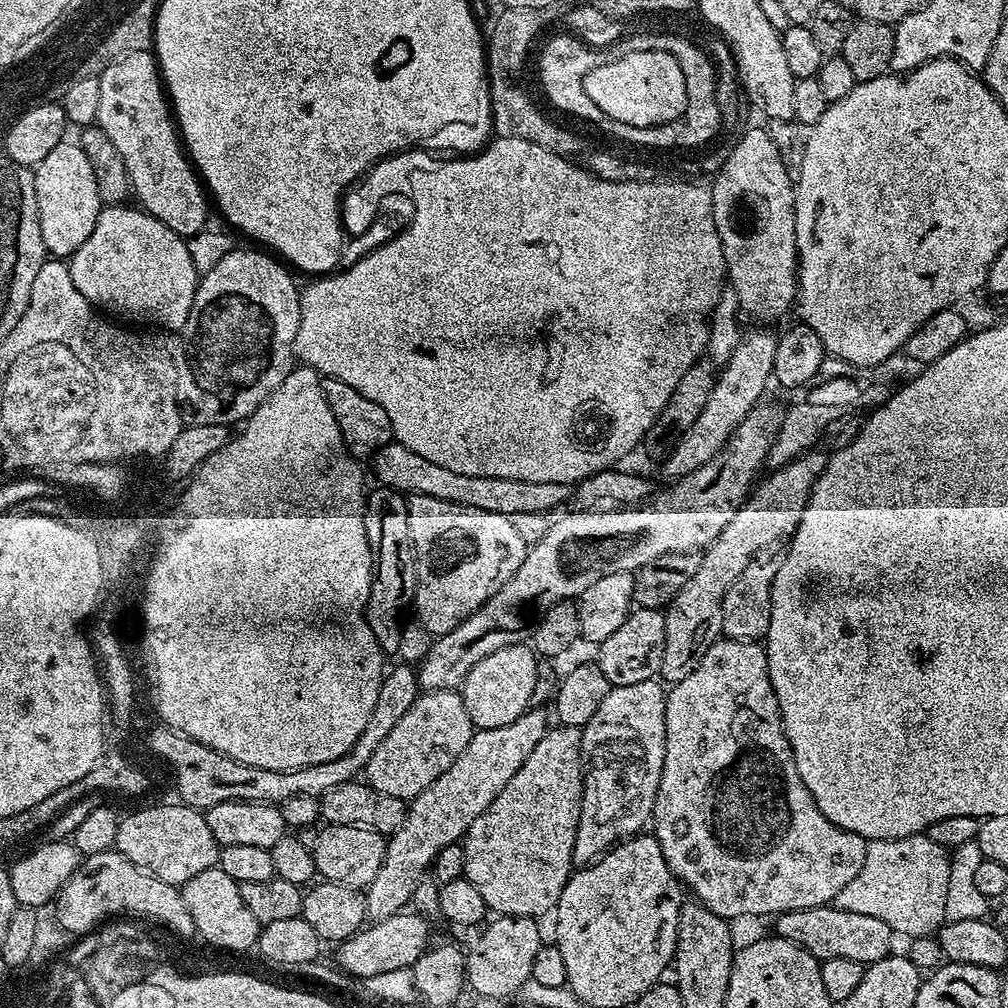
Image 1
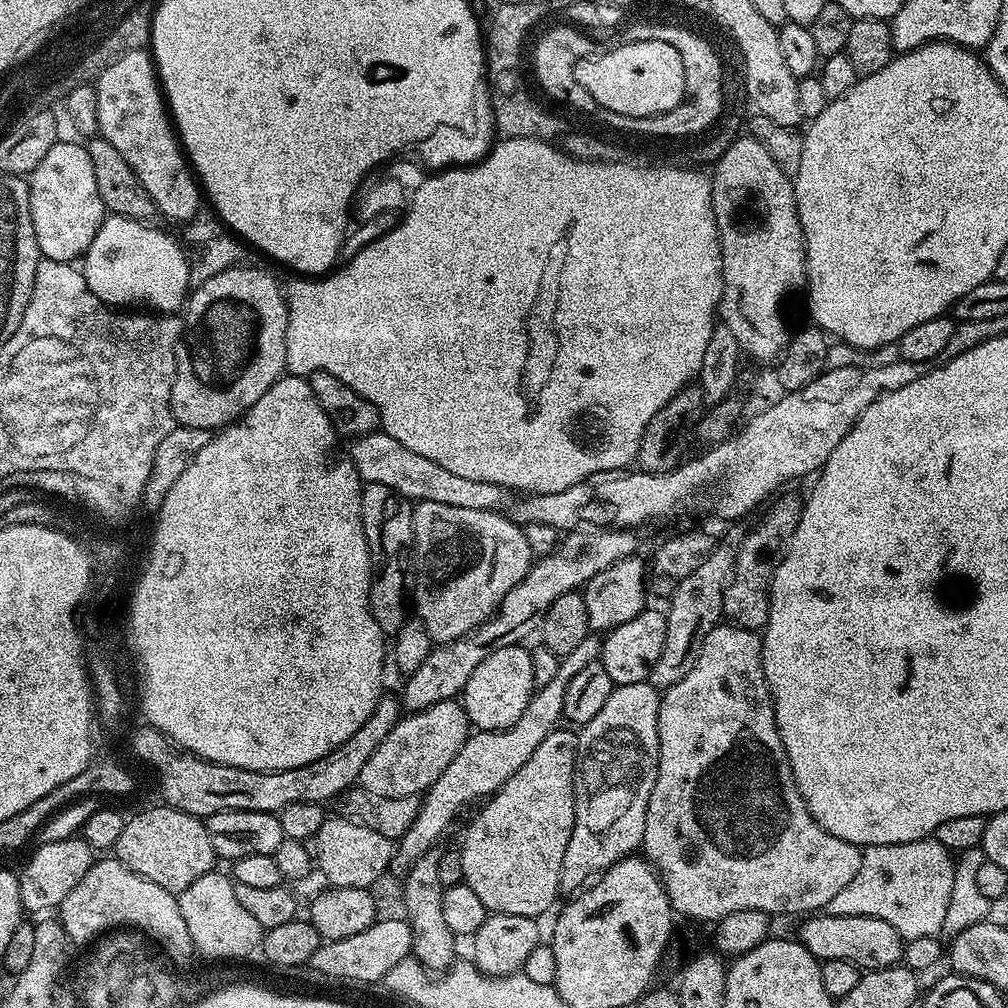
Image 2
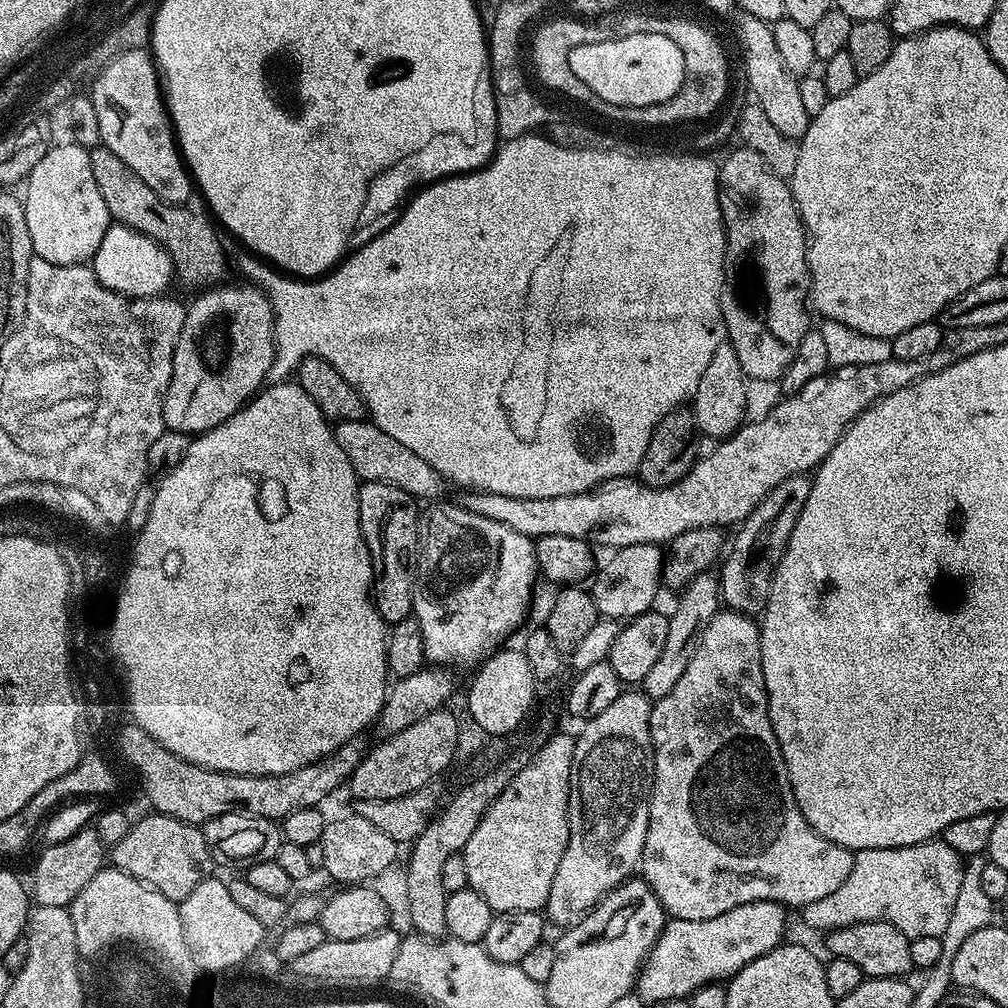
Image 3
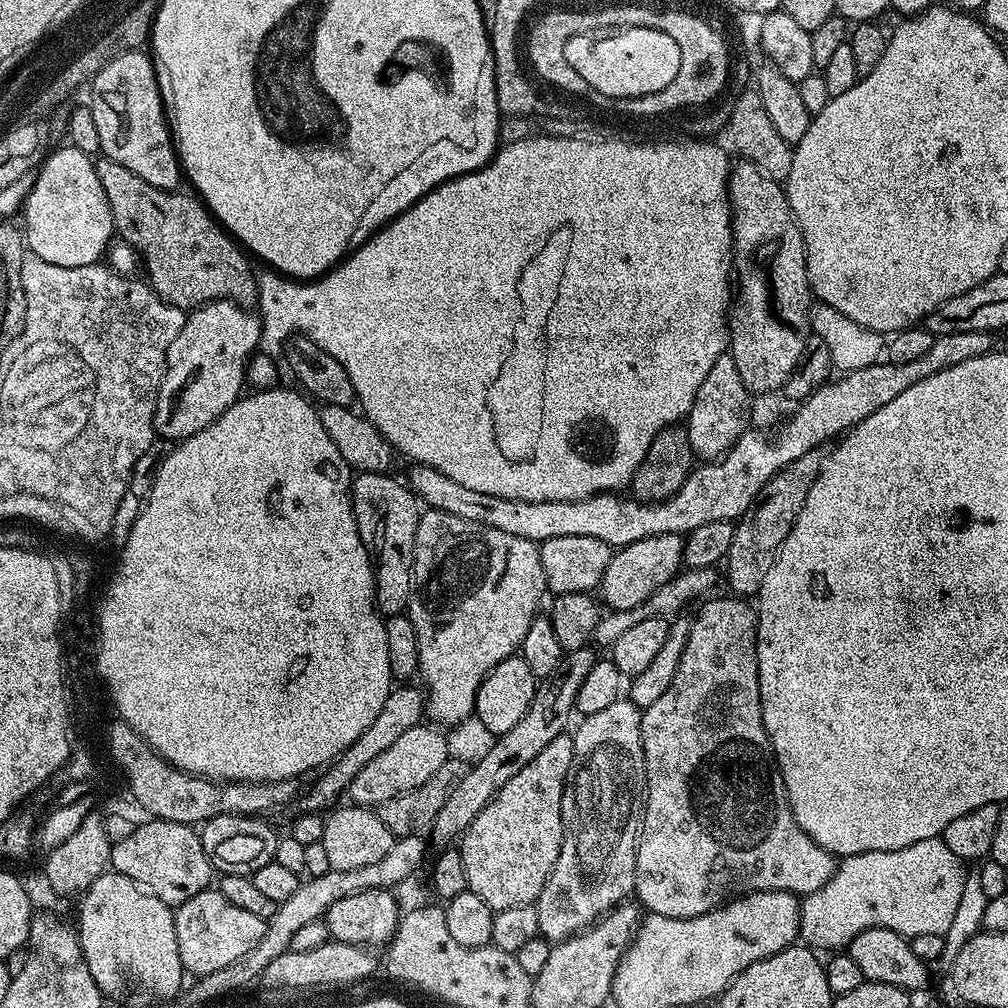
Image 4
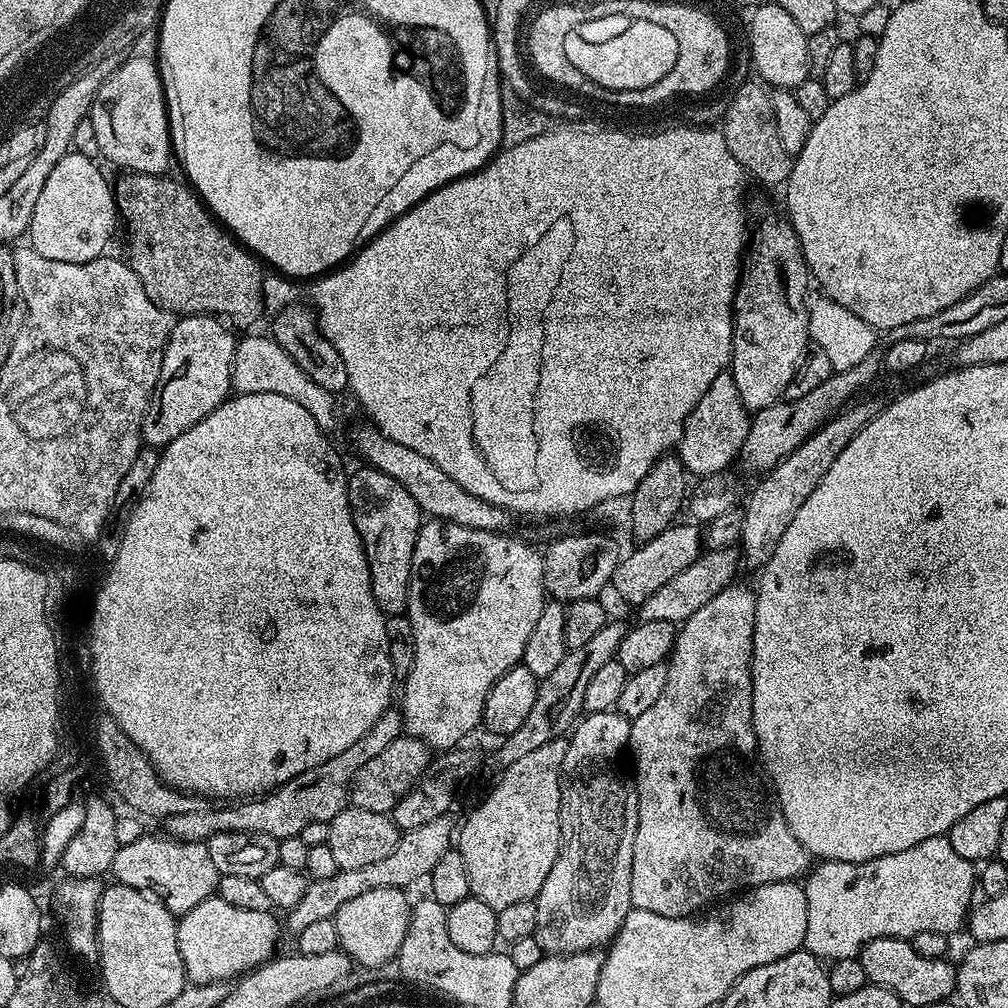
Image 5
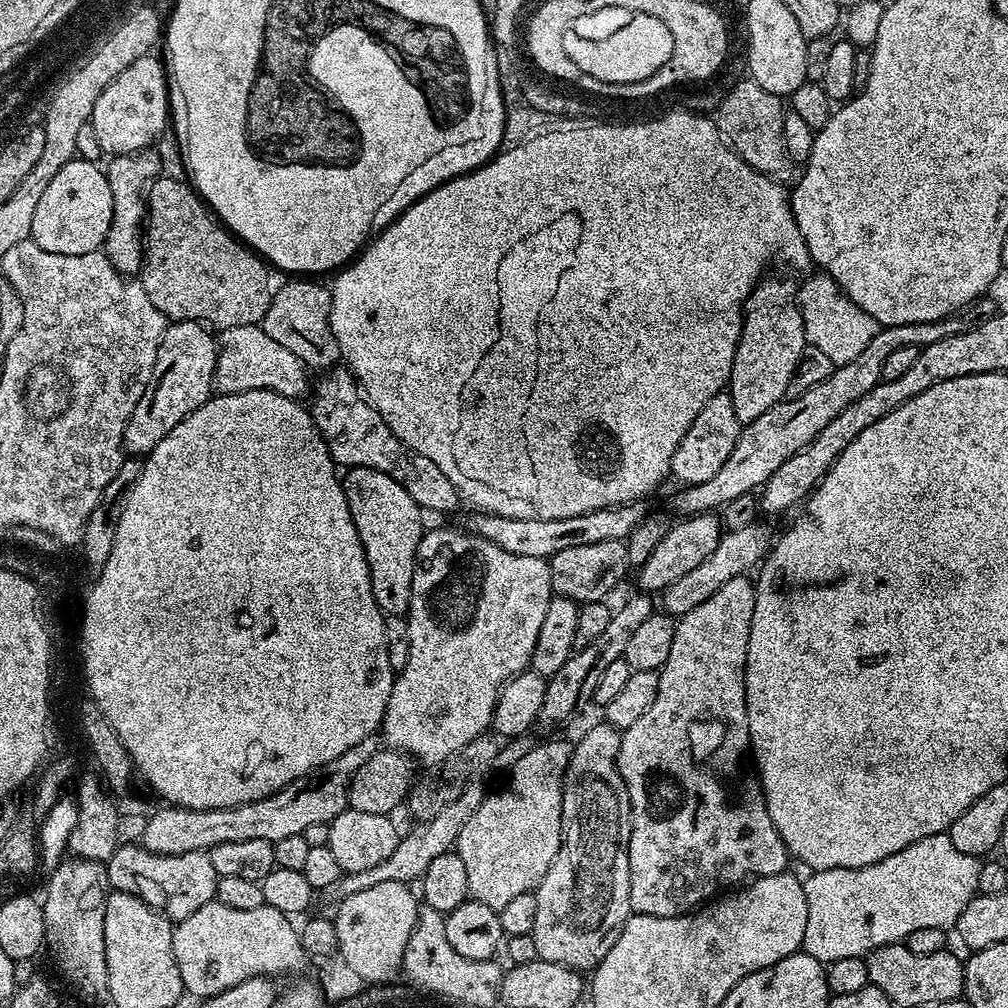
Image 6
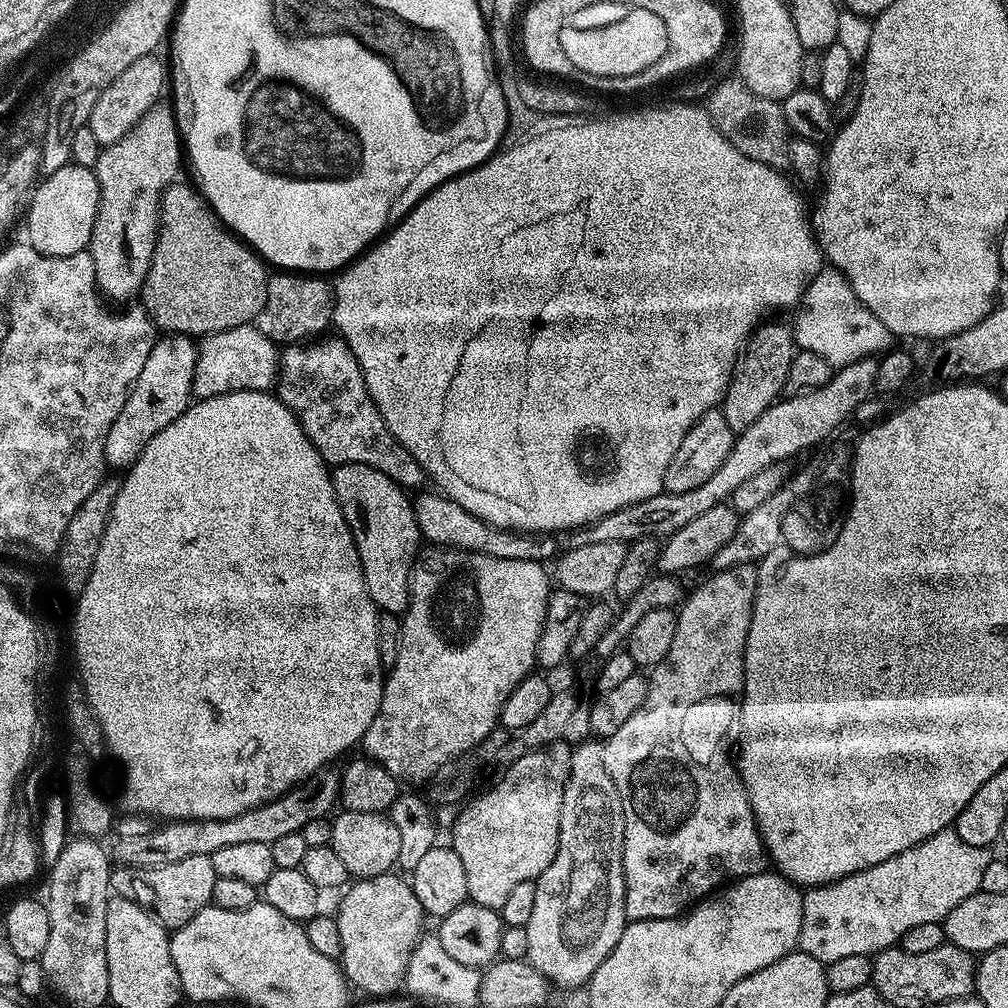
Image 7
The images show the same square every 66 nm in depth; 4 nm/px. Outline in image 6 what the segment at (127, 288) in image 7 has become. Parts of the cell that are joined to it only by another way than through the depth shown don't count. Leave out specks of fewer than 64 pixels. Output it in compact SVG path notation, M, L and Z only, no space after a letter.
M155 151L131 152L128 156L111 157L106 164L110 194L113 198L110 230L104 238L102 250L114 270L129 278L139 273L144 263L144 233L146 231L146 186L161 175L160 160Z

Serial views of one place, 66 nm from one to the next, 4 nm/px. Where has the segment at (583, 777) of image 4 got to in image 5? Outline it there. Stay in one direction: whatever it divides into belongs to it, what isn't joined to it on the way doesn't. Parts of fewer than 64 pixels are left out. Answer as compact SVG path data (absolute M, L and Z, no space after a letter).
M590 712L571 729L567 737L568 749L560 781L560 853L535 899L538 922L534 934L545 953L573 956L576 952L599 949L599 944L604 946L615 940L626 914L633 909L630 870L638 810L633 789L629 785L627 788L623 778L616 773L620 768L620 759L623 756L625 759L631 729L628 717L621 712Z

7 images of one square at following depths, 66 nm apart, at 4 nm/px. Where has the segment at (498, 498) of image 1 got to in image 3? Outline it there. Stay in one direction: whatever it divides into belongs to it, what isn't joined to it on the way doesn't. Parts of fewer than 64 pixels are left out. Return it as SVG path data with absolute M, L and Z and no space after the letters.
M371 419L341 420L335 425L334 431L338 446L342 446L342 454L346 454L350 466L361 481L389 484L420 502L436 502L443 497L440 495L444 492L446 481L438 470L422 462L414 450L406 450L402 442L394 442L394 438L373 424Z

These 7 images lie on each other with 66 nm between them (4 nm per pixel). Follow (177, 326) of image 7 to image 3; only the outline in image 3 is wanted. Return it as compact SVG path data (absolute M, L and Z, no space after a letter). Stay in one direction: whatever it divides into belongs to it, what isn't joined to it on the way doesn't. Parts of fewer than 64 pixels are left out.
M101 146L91 149L90 170L94 170L94 182L98 182L102 198L106 198L109 217L115 223L145 232L150 238L163 244L172 258L178 280L184 284L204 284L200 286L216 286L223 281L220 279L227 274L228 264L224 261L224 248L220 245L219 234L216 233L217 225L207 215L199 216L198 213L191 212L191 207L188 206L167 204L109 148Z

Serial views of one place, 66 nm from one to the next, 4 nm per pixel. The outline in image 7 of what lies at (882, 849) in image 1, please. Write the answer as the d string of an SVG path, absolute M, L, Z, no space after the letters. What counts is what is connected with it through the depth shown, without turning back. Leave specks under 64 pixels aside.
M955 827L944 828L938 834L926 838L921 844L915 844L902 854L894 854L894 858L886 858L886 862L878 862L878 866L870 866L864 872L855 872L832 884L817 884L804 892L802 902L802 930L800 931L799 951L812 956L818 963L827 966L830 962L838 962L838 958L847 958L849 954L866 954L875 957L884 948L901 943L907 932L915 928L924 928L927 924L939 925L958 906L958 902L966 902L982 886L982 873L994 858L986 848L969 846L958 838Z

